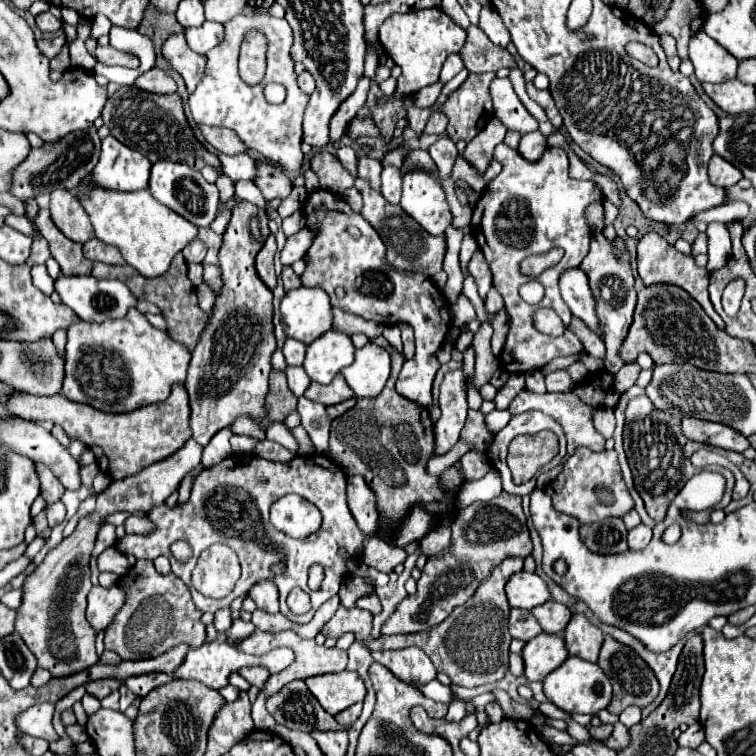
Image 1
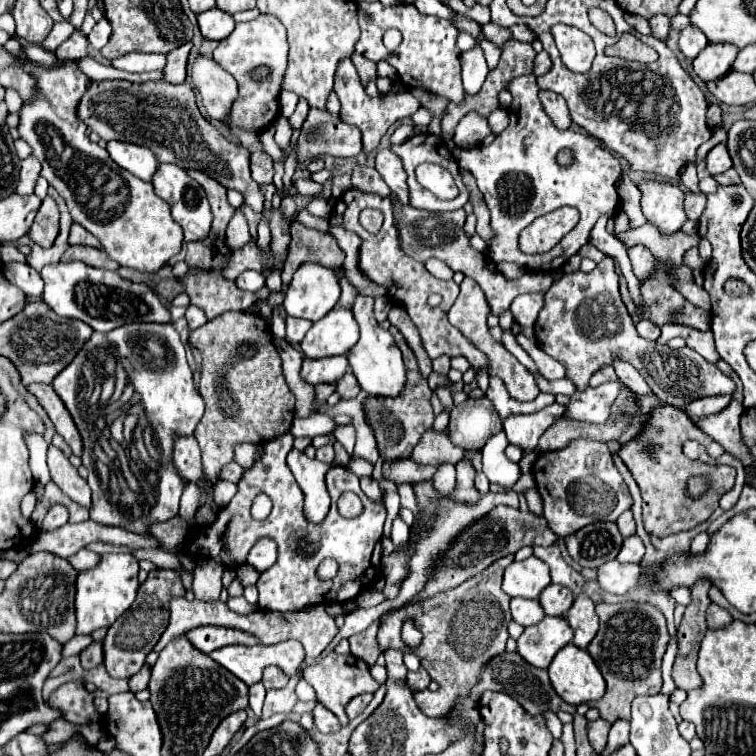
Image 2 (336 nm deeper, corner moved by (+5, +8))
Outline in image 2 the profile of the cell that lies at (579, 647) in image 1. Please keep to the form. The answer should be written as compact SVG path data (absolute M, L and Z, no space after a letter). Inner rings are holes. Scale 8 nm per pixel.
M578 595L572 609L566 613L570 627L574 629L574 645L586 649L598 631L598 615L594 601L588 595Z

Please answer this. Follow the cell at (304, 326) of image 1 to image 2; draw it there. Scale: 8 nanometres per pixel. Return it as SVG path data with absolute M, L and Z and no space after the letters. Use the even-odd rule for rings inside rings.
M302 263L286 291L284 309L290 317L318 321L336 307L338 299L340 283L334 269L318 263Z

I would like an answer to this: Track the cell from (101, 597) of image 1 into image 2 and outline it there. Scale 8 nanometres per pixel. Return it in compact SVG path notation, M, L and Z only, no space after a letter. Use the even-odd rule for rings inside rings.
M104 553L94 569L80 571L76 577L76 617L78 635L90 635L94 629L110 627L136 599L138 593L138 561L128 553Z

